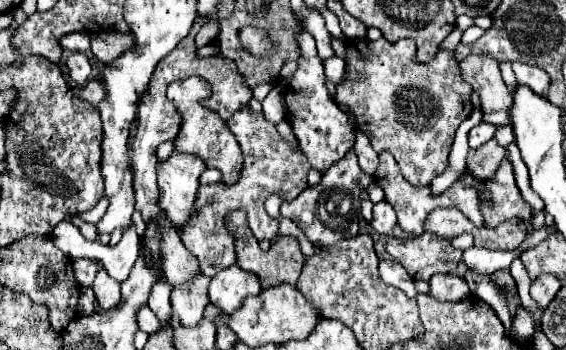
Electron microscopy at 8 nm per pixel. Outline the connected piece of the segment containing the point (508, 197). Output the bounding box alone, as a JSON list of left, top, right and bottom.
[478,160,532,228]

